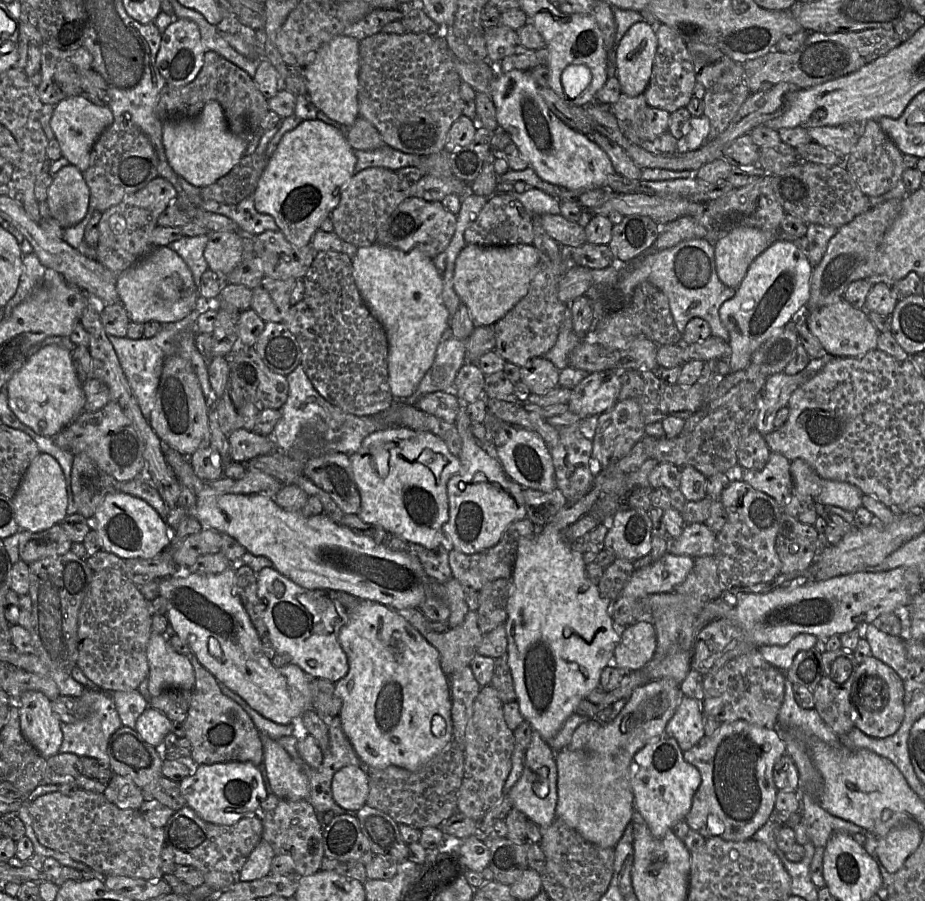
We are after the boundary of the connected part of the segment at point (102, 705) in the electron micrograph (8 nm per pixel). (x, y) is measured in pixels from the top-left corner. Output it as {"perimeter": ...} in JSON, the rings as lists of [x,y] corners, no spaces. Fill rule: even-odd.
{"perimeter":[[[86,689],[79,699],[87,707],[87,716],[75,723],[61,722],[63,740],[59,753],[72,753],[79,757],[91,757],[96,759],[104,768],[110,768],[107,753],[108,742],[112,734],[123,726],[115,703],[109,693],[91,689]]]}

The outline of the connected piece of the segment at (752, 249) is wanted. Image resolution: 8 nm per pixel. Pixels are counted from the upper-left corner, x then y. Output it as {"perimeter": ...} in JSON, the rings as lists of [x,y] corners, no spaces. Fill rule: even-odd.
{"perimeter":[[[737,227],[714,244],[716,271],[726,286],[738,289],[750,265],[773,242],[796,238],[781,231],[777,235],[755,227]]]}

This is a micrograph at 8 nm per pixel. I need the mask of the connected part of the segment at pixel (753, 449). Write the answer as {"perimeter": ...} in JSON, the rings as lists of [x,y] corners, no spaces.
{"perimeter":[[[756,429],[743,436],[737,449],[738,466],[743,470],[761,470],[770,456],[764,436]]]}

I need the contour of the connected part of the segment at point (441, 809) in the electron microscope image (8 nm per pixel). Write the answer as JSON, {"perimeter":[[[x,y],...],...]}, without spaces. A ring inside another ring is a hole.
{"perimeter":[[[451,742],[418,771],[397,766],[367,769],[369,793],[366,805],[390,816],[396,823],[422,829],[439,827],[458,811],[458,792],[465,764],[464,746]]]}

